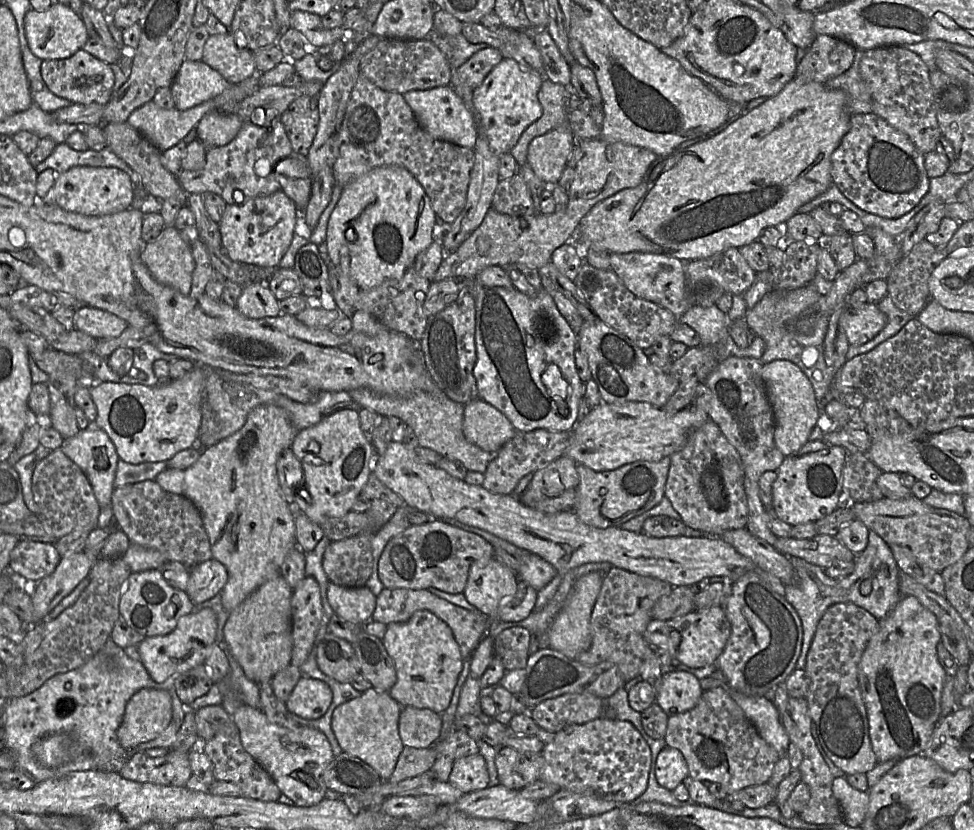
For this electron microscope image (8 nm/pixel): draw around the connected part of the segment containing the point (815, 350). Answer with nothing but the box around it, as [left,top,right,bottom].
[745,258,867,416]

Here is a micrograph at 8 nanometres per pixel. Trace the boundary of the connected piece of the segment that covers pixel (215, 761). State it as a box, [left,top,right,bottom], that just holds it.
[200,715,282,802]

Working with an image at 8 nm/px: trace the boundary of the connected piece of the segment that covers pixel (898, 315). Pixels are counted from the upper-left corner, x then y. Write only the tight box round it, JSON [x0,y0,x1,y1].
[846,298,916,360]

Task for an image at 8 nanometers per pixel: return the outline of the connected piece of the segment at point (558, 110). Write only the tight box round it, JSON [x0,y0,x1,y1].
[510,79,568,166]

